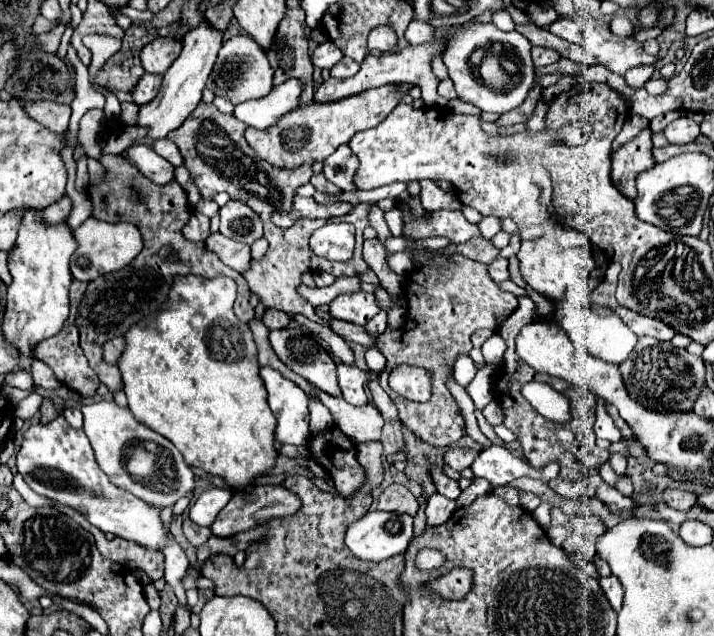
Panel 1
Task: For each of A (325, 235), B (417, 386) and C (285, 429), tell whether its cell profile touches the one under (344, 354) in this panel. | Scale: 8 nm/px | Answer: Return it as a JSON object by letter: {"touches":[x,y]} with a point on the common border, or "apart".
{"A":"apart","B":"apart","C":"apart"}

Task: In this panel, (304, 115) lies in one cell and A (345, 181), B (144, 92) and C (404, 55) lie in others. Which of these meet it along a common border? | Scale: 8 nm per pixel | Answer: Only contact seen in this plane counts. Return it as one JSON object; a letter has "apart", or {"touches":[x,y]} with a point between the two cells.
{"A":{"touches":[334,151]},"B":"apart","C":{"touches":[363,92]}}

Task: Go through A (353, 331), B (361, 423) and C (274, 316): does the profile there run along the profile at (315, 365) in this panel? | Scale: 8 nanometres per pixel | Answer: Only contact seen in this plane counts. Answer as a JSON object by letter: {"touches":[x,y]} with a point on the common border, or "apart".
{"A":"apart","B":{"touches":[327,393]},"C":{"touches":[279,328]}}

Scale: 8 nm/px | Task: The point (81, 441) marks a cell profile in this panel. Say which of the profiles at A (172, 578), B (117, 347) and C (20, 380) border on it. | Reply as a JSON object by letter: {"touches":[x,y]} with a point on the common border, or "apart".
{"A":{"touches":[166,542]},"B":"apart","C":"apart"}

